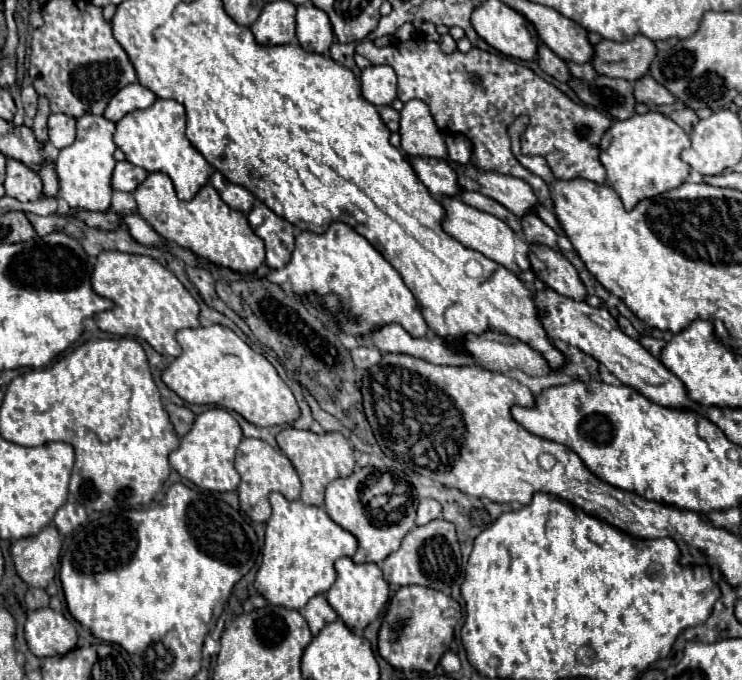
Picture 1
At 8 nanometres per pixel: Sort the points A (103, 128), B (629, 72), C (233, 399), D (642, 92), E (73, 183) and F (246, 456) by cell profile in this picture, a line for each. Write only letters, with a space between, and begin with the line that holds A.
A E
B
C
D
F

